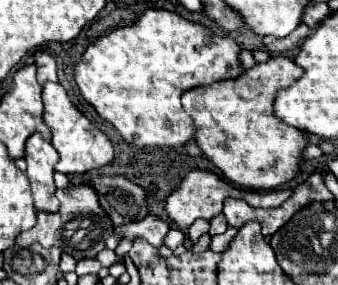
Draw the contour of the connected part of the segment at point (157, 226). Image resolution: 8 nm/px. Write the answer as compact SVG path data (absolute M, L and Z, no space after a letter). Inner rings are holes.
M149 215L147 219L139 219L139 221L131 221L127 225L117 225L113 227L113 235L119 235L121 239L135 239L141 237L145 241L149 241L151 245L155 245L157 249L163 245L163 239L169 231L169 223Z

